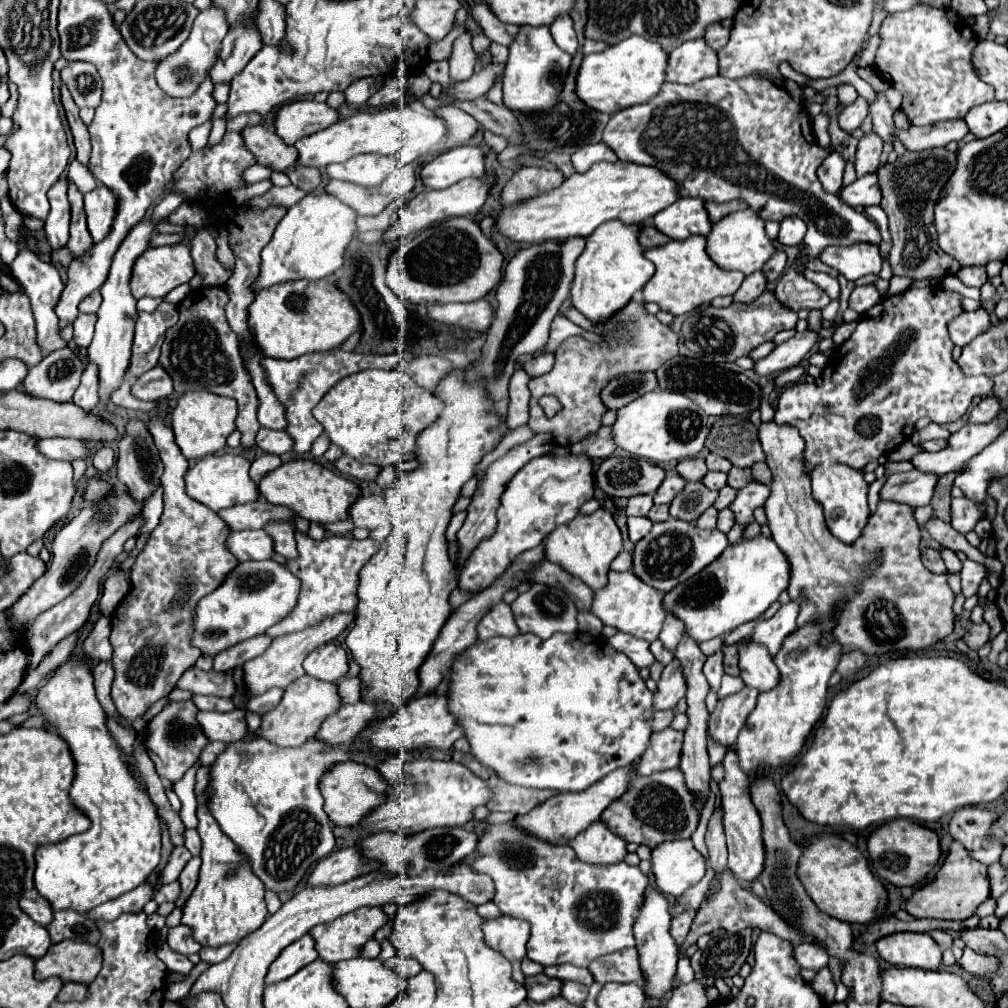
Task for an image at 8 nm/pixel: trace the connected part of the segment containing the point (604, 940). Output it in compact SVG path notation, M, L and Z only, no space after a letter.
M516 818L502 824L488 824L478 840L476 854L478 856L474 858L472 868L494 880L494 904L504 914L530 922L530 940L526 944L530 960L542 966L564 962L588 966L598 956L636 944L632 936L634 914L640 908L642 896L648 888L648 878L638 866L628 866L626 862L618 862L614 866L588 866L576 858L570 846L548 846L548 842L532 838L532 834L524 834L524 830L516 826Z

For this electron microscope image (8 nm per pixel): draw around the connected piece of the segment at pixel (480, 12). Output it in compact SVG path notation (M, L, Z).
M474 4L472 10L470 10L474 22L484 30L484 34L492 40L492 42L498 42L498 44L504 44L508 46L512 42L512 38L516 36L518 32L518 26L514 24L504 24L500 22L486 6L482 4Z

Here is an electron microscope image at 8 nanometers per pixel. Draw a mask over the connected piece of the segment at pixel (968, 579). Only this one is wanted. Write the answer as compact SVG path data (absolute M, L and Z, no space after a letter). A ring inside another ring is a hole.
M966 560L964 568L960 572L960 578L962 578L962 594L966 598L970 598L970 596L974 596L978 592L980 582L986 578L986 570L984 570L982 564Z

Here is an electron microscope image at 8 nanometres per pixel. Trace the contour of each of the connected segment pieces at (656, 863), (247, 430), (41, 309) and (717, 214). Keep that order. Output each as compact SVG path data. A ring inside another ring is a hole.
M672 840L656 846L652 850L652 872L656 878L656 886L670 896L682 896L690 886L698 884L706 874L706 858L694 848L692 840Z
M202 286L192 290L180 304L180 320L166 330L166 338L162 344L160 366L172 376L174 392L184 394L188 390L206 390L220 396L230 396L238 402L238 418L236 428L242 434L244 450L256 448L256 432L260 428L256 420L258 398L256 390L250 382L250 374L244 368L238 340L226 320L226 304L228 304L228 290L224 286Z
M18 250L14 262L10 264L10 270L14 274L14 278L20 282L20 286L24 288L24 292L28 294L30 302L32 302L32 312L34 312L34 318L36 318L36 328L38 328L38 344L42 348L44 354L52 352L52 350L58 350L58 348L64 348L66 342L60 338L60 332L58 332L58 318L54 314L54 306L56 302L60 300L60 294L64 290L64 284L60 280L60 274L56 270L56 266L52 262L44 262L40 260L34 252L30 250Z
M732 200L732 202L724 202L724 204L718 204L718 202L706 202L706 210L708 210L708 216L712 222L718 222L722 220L724 216L740 210L742 202L740 200Z

